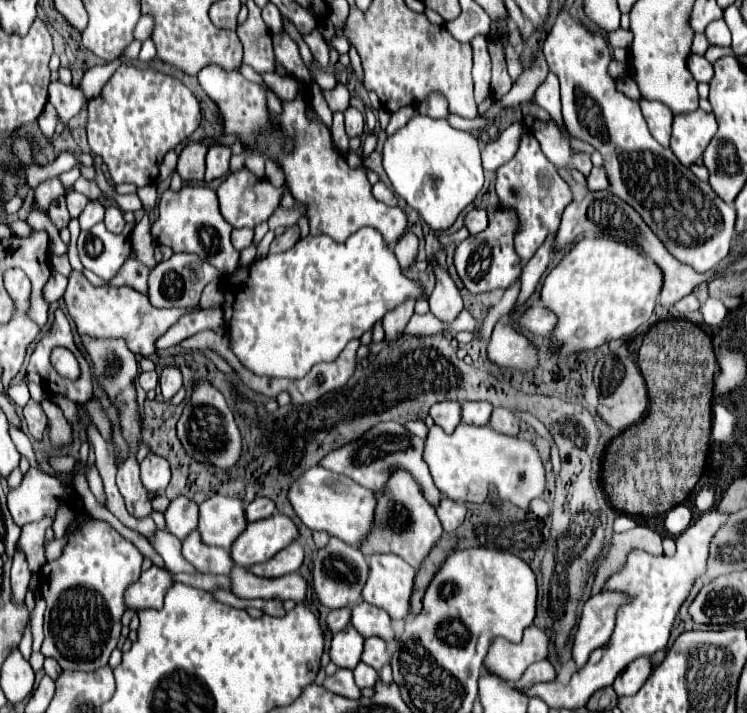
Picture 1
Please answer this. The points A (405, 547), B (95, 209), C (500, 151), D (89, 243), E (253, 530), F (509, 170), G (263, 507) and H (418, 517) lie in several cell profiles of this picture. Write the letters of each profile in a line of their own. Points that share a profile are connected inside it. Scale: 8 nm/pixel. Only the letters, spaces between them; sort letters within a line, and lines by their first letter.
A H
B
C
D
E
F
G

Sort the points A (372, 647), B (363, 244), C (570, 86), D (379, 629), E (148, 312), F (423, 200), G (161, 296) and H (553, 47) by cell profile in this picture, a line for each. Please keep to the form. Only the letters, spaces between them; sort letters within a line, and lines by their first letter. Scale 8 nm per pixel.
A
B
C H
D
E
F
G

